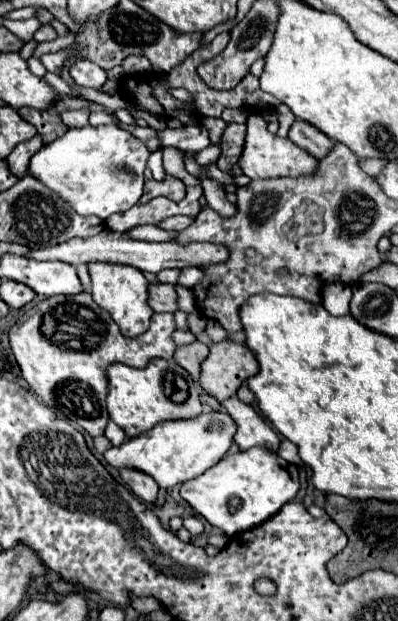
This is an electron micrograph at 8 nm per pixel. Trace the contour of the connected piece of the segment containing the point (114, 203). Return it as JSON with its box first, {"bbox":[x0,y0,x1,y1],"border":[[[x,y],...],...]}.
{"bbox":[29,124,149,220],"border":[[[115,124],[85,126],[85,128],[67,130],[61,138],[43,146],[31,158],[29,174],[39,178],[45,186],[55,190],[59,196],[63,196],[77,214],[97,216],[101,220],[107,220],[111,214],[125,212],[139,202],[139,198],[143,194],[143,170],[147,166],[147,158],[149,158],[147,146],[139,138],[135,138],[131,132],[127,132],[125,128],[115,126]]]}

